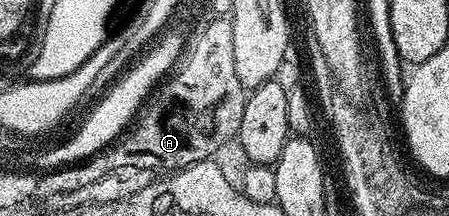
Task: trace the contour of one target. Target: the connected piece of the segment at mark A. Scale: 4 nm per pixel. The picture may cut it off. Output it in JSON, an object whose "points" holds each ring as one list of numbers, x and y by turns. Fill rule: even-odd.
{"points":[[215,16,212,19,212,22,205,23,203,27,199,26,191,34,177,69,151,92,127,129,113,143,91,157,44,173,44,178,39,178,37,182,38,197,49,200,58,194,74,192,77,188,101,180,101,176,109,176,109,172,117,172,117,168,145,168,152,172,184,170,186,166,214,159,215,153,230,138,232,141,238,135,247,94,241,80,237,80,237,64,233,60,233,28,226,17]]}

